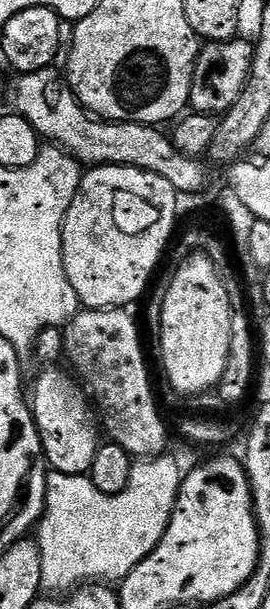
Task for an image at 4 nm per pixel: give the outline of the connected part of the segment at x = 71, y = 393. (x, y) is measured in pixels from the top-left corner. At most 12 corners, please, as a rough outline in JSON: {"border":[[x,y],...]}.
{"border":[[52,366],[31,389],[47,467],[91,473],[102,443],[89,393]]}

